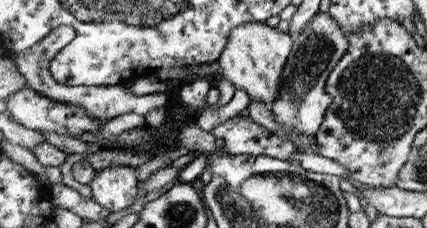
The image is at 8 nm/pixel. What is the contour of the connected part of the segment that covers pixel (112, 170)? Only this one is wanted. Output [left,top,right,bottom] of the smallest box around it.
[90,165,141,212]

